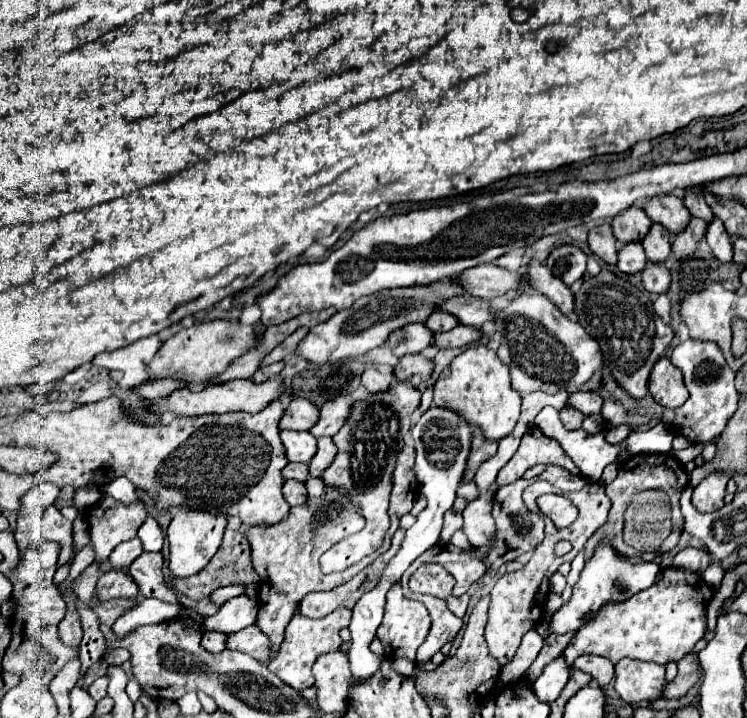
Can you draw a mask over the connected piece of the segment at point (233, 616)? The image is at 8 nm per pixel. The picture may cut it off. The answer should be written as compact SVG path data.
M244 595L234 597L226 601L214 615L206 617L202 621L204 631L222 631L222 633L234 633L240 631L252 623L256 623L258 615L258 603L254 599L248 599Z

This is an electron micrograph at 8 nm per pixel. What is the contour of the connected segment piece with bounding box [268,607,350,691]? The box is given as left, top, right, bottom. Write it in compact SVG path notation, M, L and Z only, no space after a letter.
M340 607L334 613L322 617L322 619L308 619L308 617L300 617L298 613L292 617L292 621L286 627L286 635L284 635L284 643L280 645L276 657L268 663L268 669L278 675L286 685L302 691L306 687L314 685L314 677L312 677L312 663L320 653L326 651L336 651L342 643L340 639L340 629L346 627L350 623L350 611Z

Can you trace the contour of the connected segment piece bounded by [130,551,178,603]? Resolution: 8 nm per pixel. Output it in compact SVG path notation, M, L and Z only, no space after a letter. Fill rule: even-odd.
M142 553L132 565L130 565L130 575L138 583L140 593L144 597L156 597L166 603L178 603L176 593L164 583L162 577L162 563L164 557L162 553Z

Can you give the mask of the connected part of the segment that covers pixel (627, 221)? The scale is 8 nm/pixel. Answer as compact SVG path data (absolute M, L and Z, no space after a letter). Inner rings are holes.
M632 205L612 219L612 229L620 243L630 243L630 239L640 241L642 235L646 235L650 229L650 223L652 221L646 217L644 209Z

